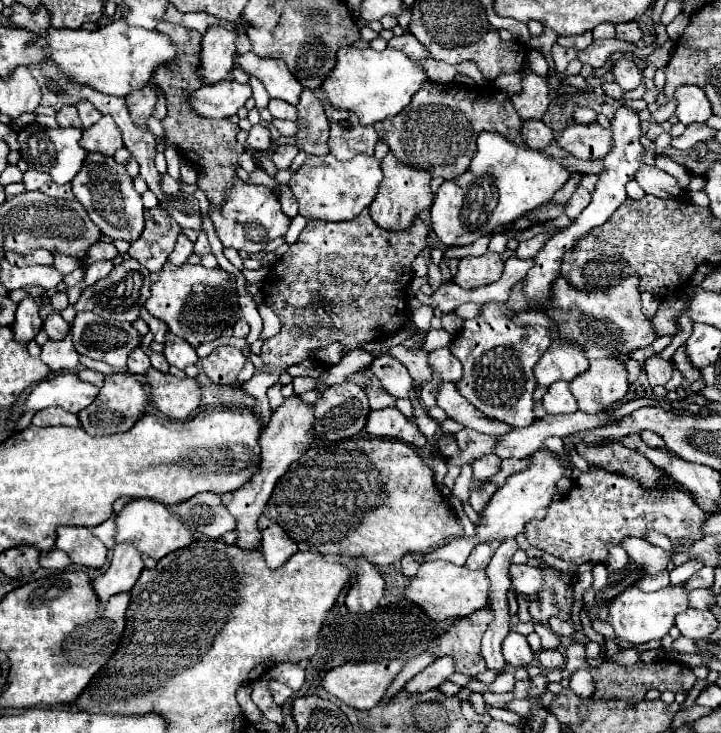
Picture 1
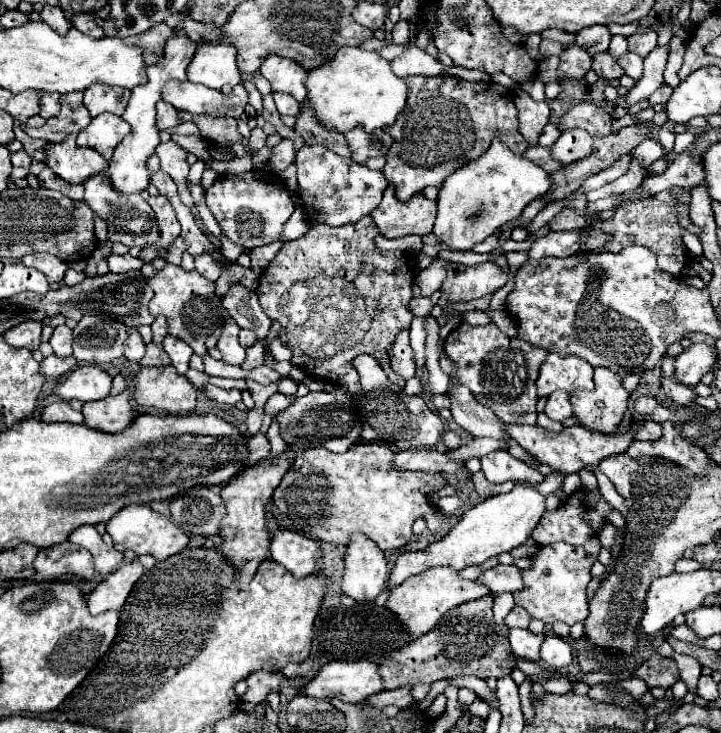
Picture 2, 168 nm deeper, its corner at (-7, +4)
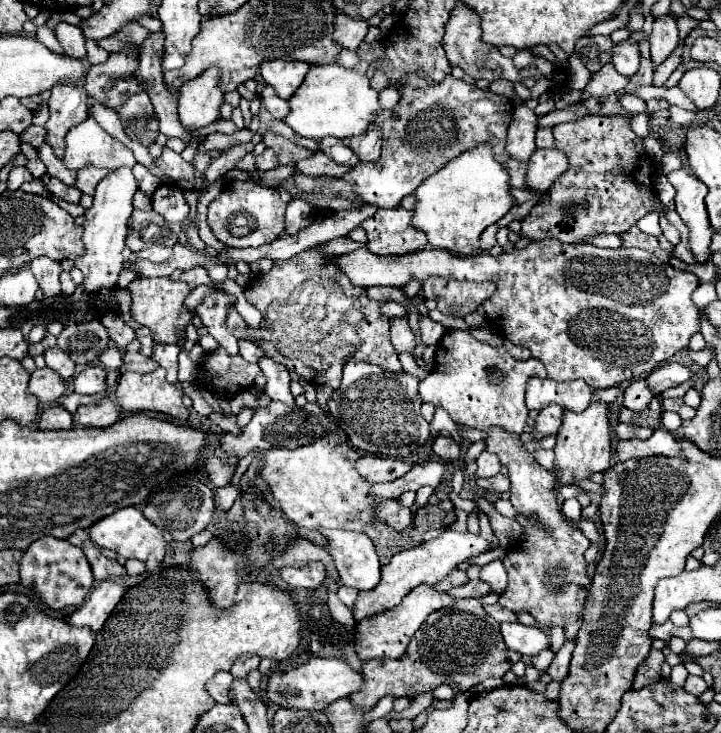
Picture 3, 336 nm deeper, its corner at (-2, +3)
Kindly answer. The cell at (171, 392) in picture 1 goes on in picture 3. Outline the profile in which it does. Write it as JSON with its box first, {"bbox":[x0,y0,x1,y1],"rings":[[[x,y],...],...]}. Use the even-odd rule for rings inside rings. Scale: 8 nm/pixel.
{"bbox":[115,370,189,420],"rings":[[[165,370],[149,374],[123,372],[115,390],[117,404],[127,412],[161,412],[177,420],[187,420],[189,410],[183,406],[183,390],[165,380]]]}

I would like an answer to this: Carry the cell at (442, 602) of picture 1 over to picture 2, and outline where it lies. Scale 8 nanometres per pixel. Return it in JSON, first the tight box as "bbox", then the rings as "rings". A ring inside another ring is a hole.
{"bbox":[386,567,490,637],"rings":[[[430,567],[420,575],[408,577],[402,585],[396,585],[390,591],[386,607],[398,615],[398,619],[406,627],[406,631],[410,631],[412,635],[418,637],[418,635],[424,635],[430,629],[434,629],[438,619],[444,613],[448,613],[450,609],[454,609],[466,601],[480,599],[488,593],[490,593],[490,589],[486,585],[482,585],[478,581],[462,579],[454,567]]]}

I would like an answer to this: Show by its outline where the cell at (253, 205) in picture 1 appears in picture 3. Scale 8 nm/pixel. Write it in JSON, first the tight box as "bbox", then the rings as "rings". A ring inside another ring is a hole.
{"bbox":[209,182,285,248],"rings":[[[227,182],[221,194],[209,204],[209,226],[219,242],[229,248],[263,246],[273,242],[283,232],[285,204],[275,188],[261,186],[257,182]]]}

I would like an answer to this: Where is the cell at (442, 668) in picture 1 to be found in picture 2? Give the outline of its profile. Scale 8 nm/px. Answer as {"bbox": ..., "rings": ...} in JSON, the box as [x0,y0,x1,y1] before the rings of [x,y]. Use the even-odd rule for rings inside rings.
{"bbox":[366,687,414,709],"rings":[[[398,687],[398,689],[380,691],[378,695],[372,695],[366,703],[372,705],[372,707],[380,707],[380,709],[384,709],[386,705],[396,705],[396,707],[400,707],[400,709],[412,707],[412,705],[414,705],[412,687]]]}

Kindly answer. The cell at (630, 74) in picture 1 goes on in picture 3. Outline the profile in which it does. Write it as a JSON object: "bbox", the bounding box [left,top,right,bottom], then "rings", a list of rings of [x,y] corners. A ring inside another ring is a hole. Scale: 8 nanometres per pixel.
{"bbox":[613,40,641,76],"rings":[[[623,40],[613,46],[613,66],[623,76],[633,76],[639,70],[641,54],[635,40]]]}

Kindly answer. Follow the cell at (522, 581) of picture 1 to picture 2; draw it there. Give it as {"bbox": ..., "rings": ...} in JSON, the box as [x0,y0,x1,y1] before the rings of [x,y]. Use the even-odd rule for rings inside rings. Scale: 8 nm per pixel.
{"bbox":[478,565,524,595],"rings":[[[498,565],[494,569],[484,571],[478,577],[480,583],[486,583],[486,587],[490,587],[490,591],[494,595],[498,593],[514,593],[514,591],[522,591],[524,581],[522,581],[522,569],[516,565]]]}

